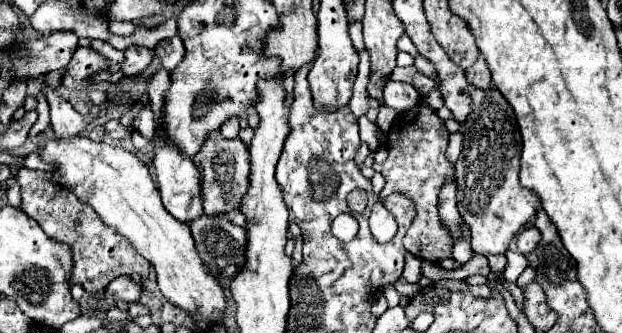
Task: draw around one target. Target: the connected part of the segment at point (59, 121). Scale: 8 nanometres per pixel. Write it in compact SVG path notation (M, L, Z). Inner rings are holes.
M46 87L44 95L50 105L50 125L54 129L56 139L70 139L74 135L80 135L96 117L84 117L80 115L66 99L60 97L58 91Z

